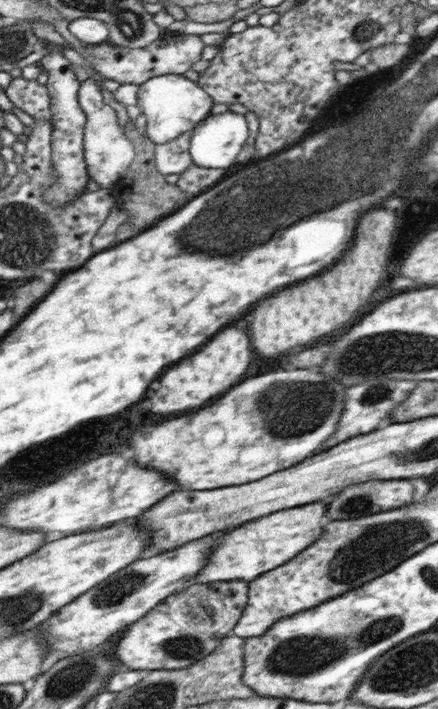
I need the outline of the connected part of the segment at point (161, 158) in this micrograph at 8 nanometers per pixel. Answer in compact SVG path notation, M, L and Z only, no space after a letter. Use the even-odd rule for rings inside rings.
M193 129L163 144L157 144L156 165L161 174L180 175L191 164L191 153L188 152L191 132Z

